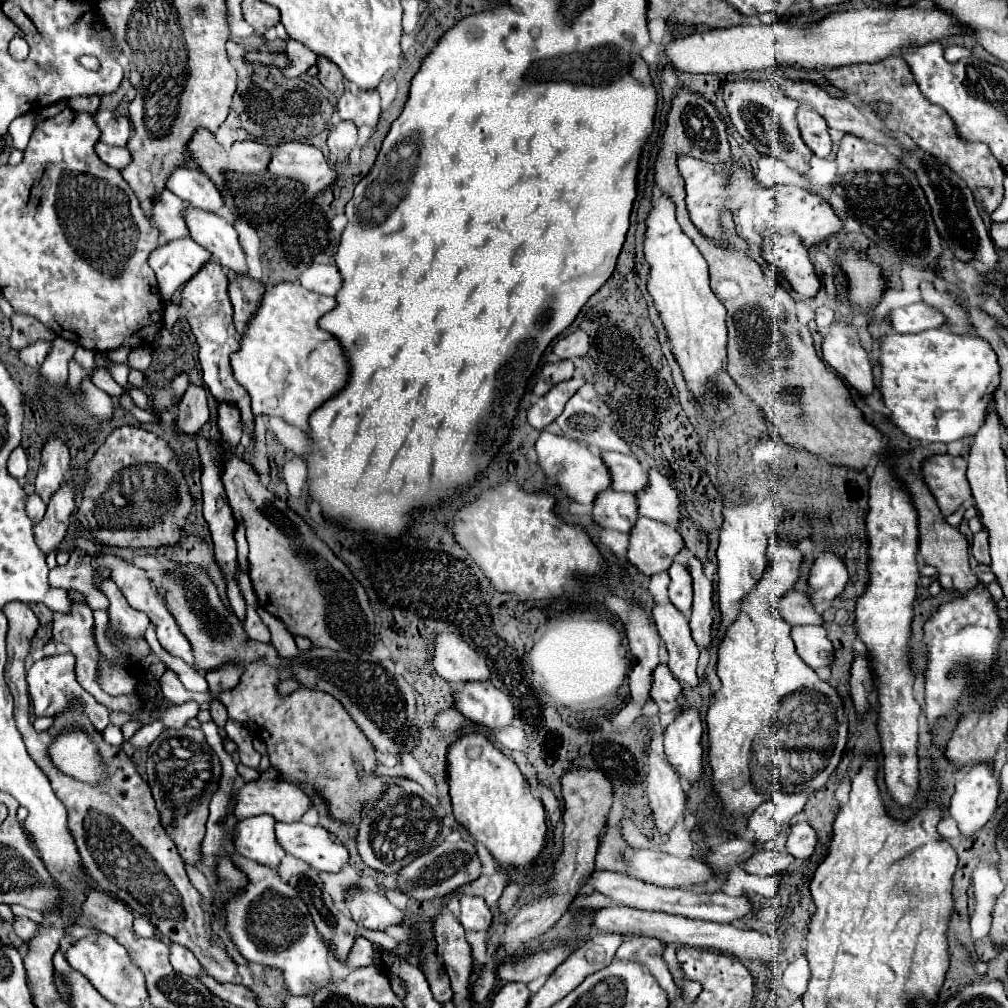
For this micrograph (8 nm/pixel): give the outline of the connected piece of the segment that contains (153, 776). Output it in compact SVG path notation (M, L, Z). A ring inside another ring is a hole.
M165 729L149 747L147 777L161 813L163 827L173 837L179 855L187 863L199 863L197 849L205 835L205 821L209 817L209 801L217 791L221 779L221 761L205 741L201 729Z

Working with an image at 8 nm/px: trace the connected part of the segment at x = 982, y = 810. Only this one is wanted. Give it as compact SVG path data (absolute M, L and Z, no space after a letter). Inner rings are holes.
M989 765L971 767L971 771L955 783L949 813L957 821L957 827L965 839L981 831L993 817L997 797L999 785Z

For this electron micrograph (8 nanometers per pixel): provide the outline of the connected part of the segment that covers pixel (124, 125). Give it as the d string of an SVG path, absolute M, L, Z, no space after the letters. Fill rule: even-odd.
M97 111L95 113L95 123L101 131L99 141L107 145L125 145L131 133L131 123L127 117L115 115L113 111Z

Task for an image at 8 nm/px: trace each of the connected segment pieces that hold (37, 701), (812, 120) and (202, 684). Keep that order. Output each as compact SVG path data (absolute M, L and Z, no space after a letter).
M63 653L63 655L53 655L53 657L45 657L41 661L35 661L31 665L31 669L27 671L27 683L29 683L29 693L31 693L31 701L35 707L35 715L37 717L55 717L59 711L63 711L67 707L67 703L71 699L79 699L89 707L89 719L95 725L97 731L103 731L111 719L109 719L109 711L95 701L93 695L89 695L81 683L75 677L75 659L71 653Z
M799 111L797 113L799 129L803 141L817 157L827 157L831 153L831 137L827 129L827 121L815 111Z
M150 623L145 632L145 640L151 648L151 651L159 657L159 659L167 664L167 667L177 673L180 681L186 689L192 692L205 692L208 690L208 683L205 676L193 667L187 665L182 659L173 657L159 644L155 626Z

